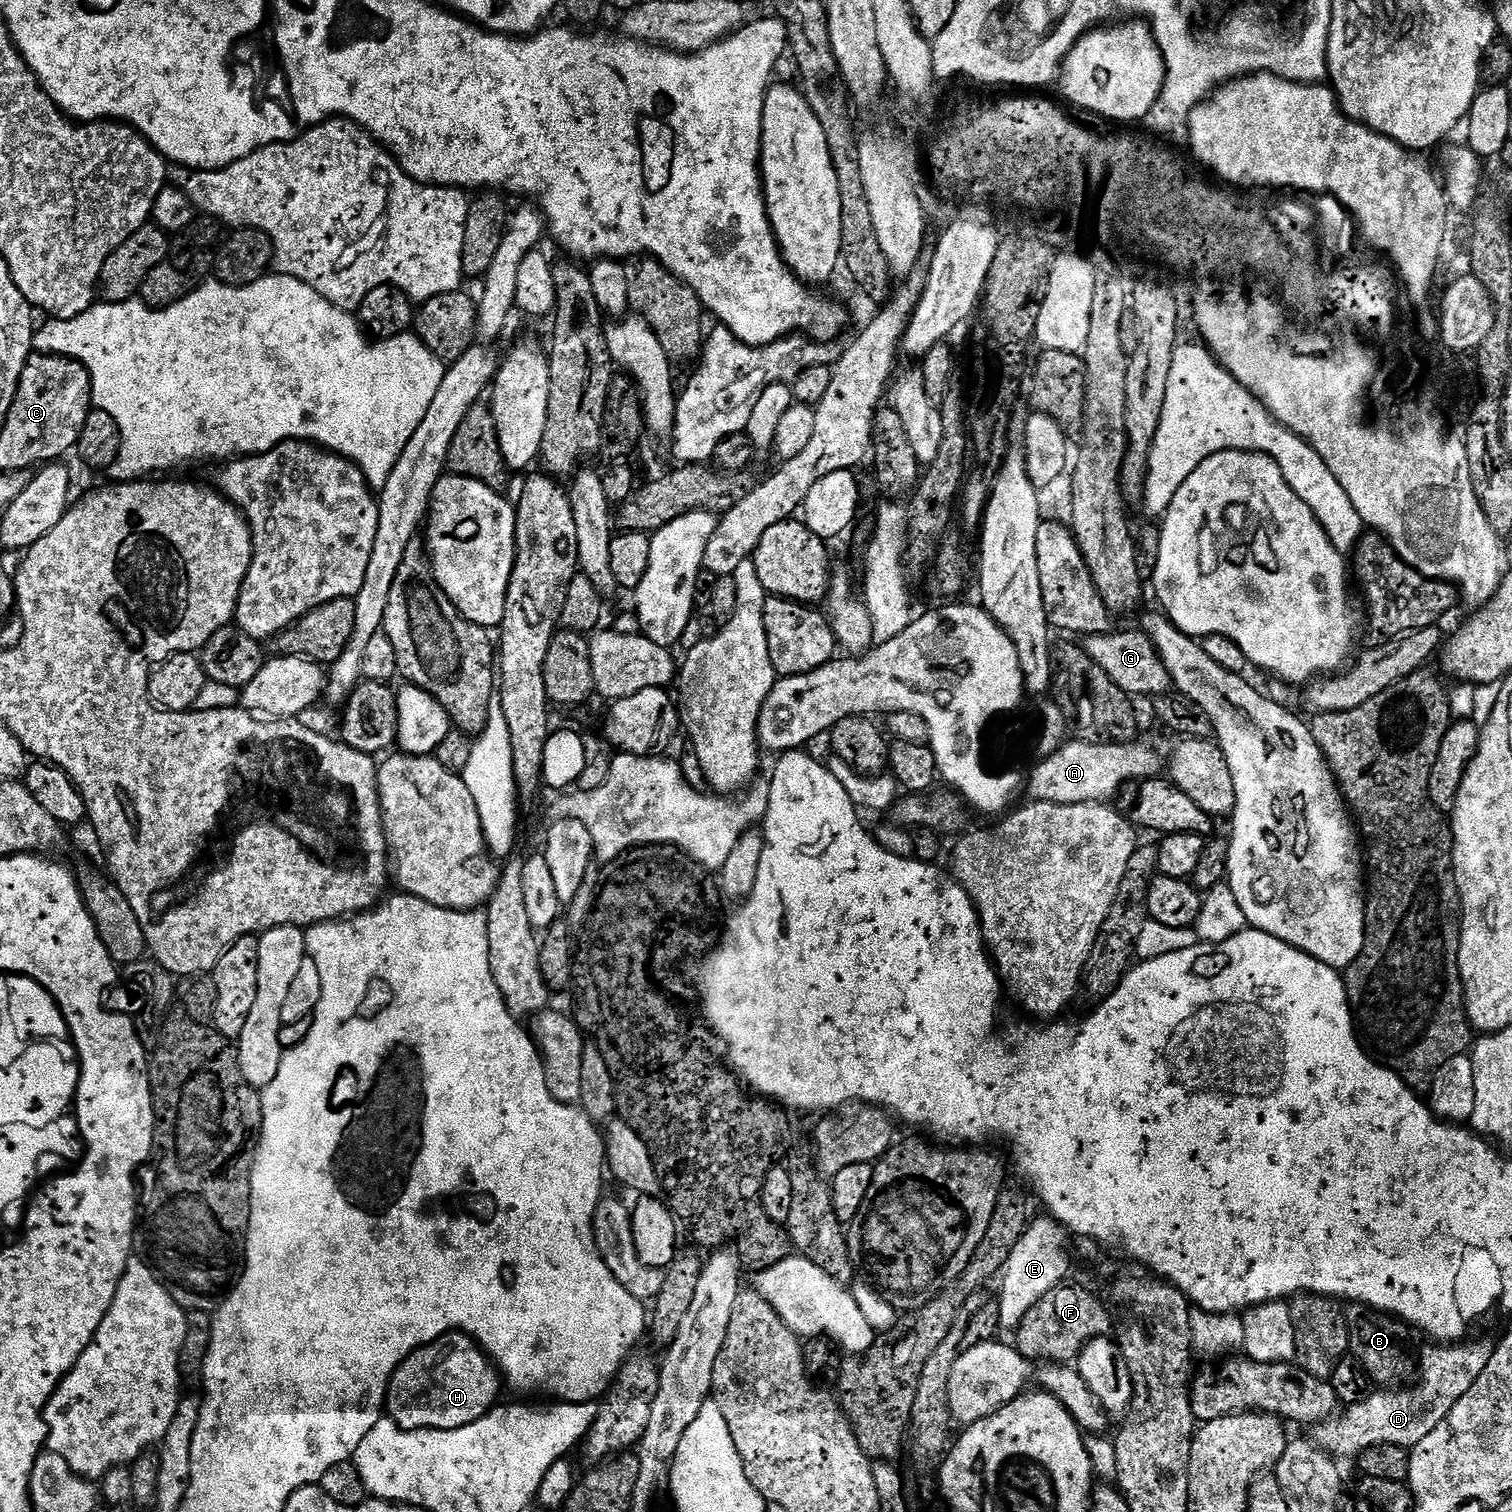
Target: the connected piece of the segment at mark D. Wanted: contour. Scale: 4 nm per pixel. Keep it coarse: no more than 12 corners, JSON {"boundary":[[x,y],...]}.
{"boundary":[[1493,1341],[1436,1342],[1418,1383],[1315,1425],[1333,1457],[1409,1450],[1478,1382]]}

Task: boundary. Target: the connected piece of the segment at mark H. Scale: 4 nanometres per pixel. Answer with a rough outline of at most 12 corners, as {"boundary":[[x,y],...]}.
{"boundary":[[464,1332],[411,1352],[388,1383],[402,1430],[458,1430],[502,1377]]}

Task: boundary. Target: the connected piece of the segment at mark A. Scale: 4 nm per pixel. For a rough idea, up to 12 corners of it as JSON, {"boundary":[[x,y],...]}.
{"boundary":[[1069,739],[1027,777],[1033,801],[1102,804],[1162,772],[1148,744]]}

